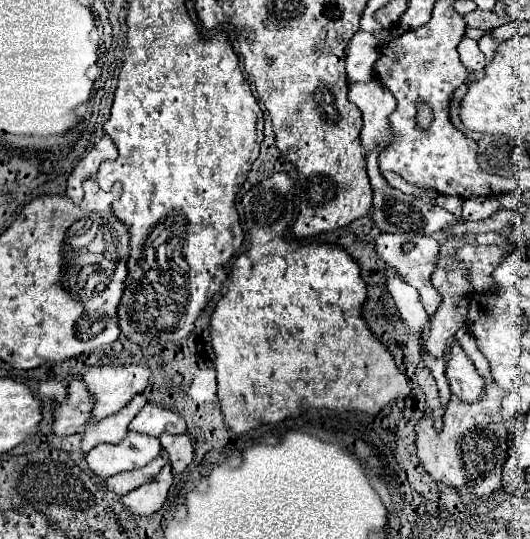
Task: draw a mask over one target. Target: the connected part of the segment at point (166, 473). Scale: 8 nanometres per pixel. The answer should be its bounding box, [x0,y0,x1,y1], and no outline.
[121,463,173,515]

